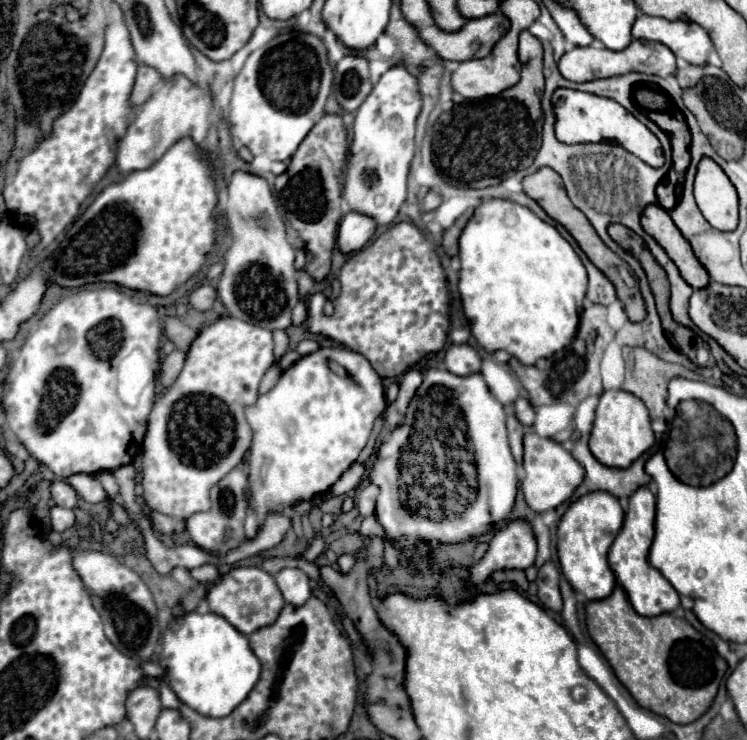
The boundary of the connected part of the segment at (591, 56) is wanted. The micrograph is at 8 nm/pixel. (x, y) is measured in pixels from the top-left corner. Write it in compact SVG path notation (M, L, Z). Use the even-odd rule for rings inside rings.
M632 40L628 48L624 50L608 50L608 48L592 48L592 46L576 46L568 52L558 62L558 70L566 80L572 82L586 82L586 80L596 80L596 78L608 78L608 76L620 76L628 72L644 72L644 74L656 74L656 76L672 76L676 72L676 56L672 50L664 44L648 42L648 40Z

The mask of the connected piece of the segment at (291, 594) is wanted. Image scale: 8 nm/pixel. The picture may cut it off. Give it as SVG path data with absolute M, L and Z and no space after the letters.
M284 568L274 578L276 578L286 602L290 602L290 604L302 606L312 594L310 578L298 568Z

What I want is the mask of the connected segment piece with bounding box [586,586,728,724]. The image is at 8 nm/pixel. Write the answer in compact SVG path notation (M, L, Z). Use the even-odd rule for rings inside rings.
M616 586L608 598L588 602L586 626L634 700L642 708L666 716L676 724L698 720L712 706L718 688L728 674L728 662L716 650L712 656L712 642L692 624L672 614L660 614L656 618L640 616L620 586Z

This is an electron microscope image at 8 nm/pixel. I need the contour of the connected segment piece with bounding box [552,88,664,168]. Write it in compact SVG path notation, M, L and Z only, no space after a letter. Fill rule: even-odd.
M556 88L556 92L552 94L552 110L556 116L554 122L556 138L564 144L616 142L654 168L664 164L664 154L658 138L640 120L636 120L624 106L620 106L610 98L602 98L596 94L570 90L570 88Z

